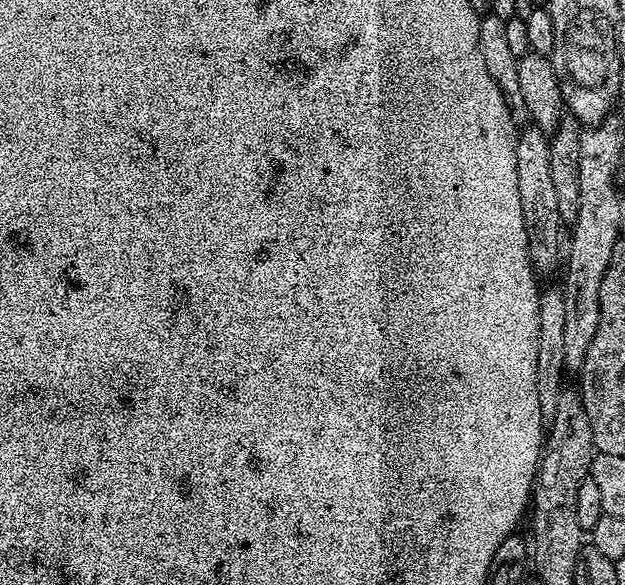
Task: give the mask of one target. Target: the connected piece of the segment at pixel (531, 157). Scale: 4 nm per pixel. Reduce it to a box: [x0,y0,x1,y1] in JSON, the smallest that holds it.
[516,124,564,271]

